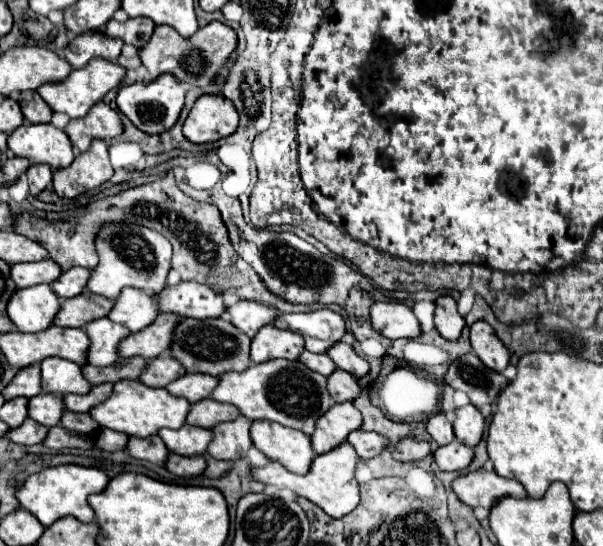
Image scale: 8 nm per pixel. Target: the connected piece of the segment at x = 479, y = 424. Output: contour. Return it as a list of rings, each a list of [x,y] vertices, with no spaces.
[[[468,404],[468,406],[456,410],[454,434],[456,434],[456,438],[462,444],[466,444],[470,448],[474,448],[482,440],[482,434],[484,434],[484,416],[480,414],[480,410],[476,406]]]

